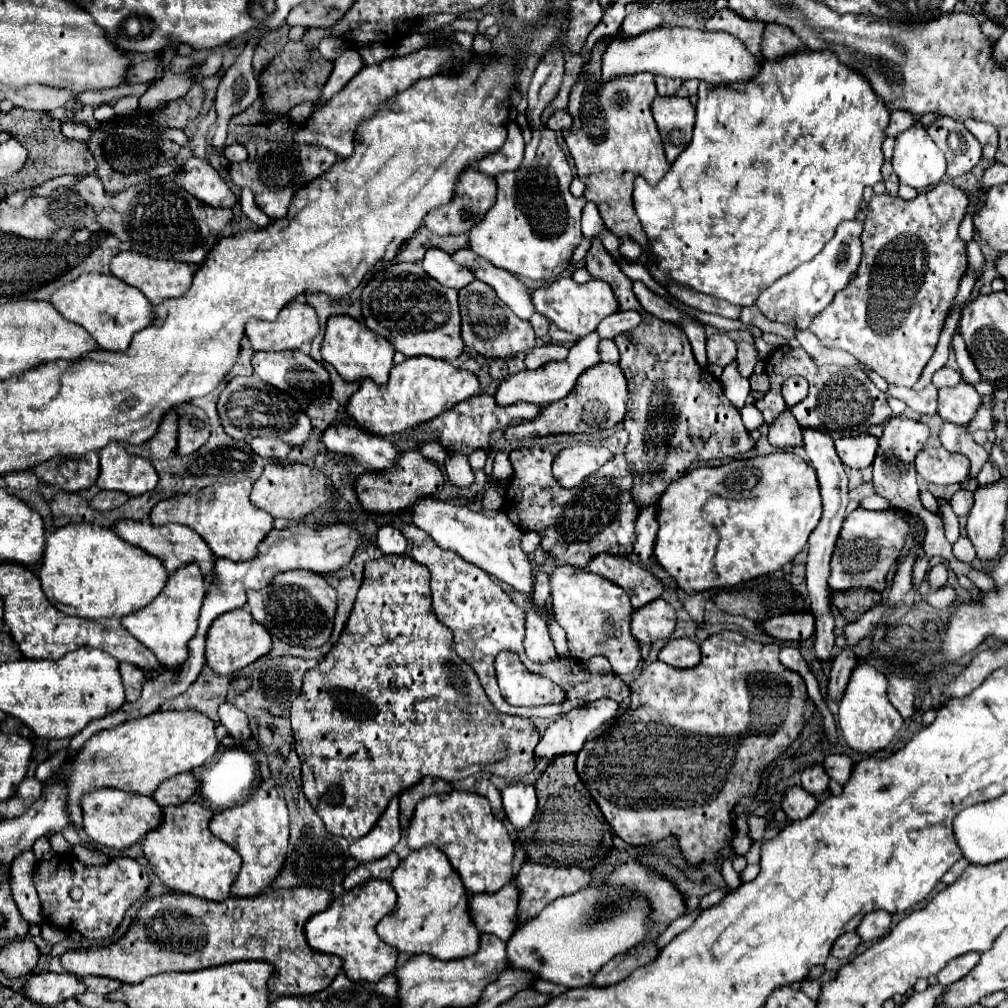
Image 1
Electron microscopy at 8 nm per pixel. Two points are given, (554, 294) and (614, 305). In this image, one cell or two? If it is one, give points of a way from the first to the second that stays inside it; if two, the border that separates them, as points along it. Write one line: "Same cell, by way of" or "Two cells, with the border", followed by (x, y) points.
Same cell, by way of (570, 285), (579, 299)

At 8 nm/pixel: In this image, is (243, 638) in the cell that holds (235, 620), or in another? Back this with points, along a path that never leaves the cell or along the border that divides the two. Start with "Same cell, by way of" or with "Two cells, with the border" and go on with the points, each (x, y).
Same cell, by way of (238, 629)

